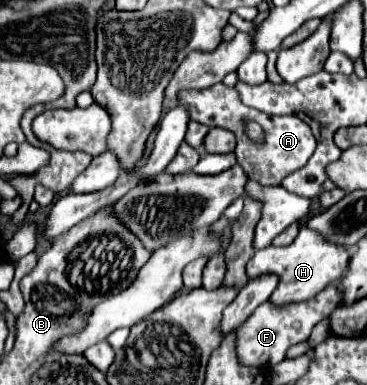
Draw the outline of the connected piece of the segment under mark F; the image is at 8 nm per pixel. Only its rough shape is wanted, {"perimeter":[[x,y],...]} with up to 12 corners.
{"perimeter":[[331,283],[311,301],[271,309],[237,329],[241,365],[269,369],[337,305]]}

